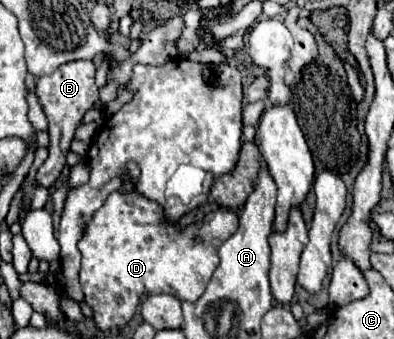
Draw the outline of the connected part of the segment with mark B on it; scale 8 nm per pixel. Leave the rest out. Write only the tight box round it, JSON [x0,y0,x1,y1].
[33,60,99,188]

